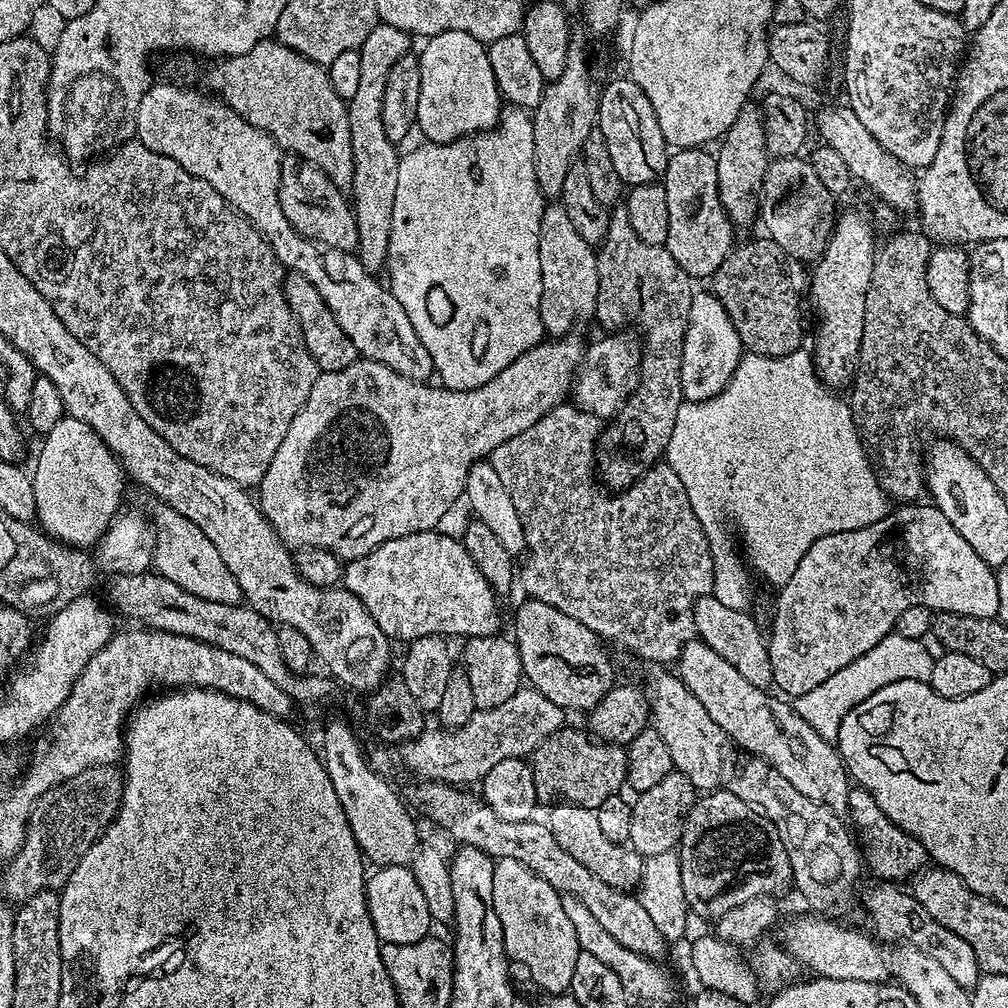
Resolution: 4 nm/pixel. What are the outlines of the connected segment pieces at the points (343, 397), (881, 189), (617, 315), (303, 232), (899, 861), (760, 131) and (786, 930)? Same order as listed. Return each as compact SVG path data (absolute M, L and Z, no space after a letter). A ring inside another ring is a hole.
M569 334L559 338L544 338L530 350L526 350L502 374L494 374L490 382L486 382L477 388L471 388L465 392L455 392L453 388L435 386L427 388L427 383L420 383L416 380L403 377L396 373L390 366L382 365L380 362L357 358L350 362L343 370L330 370L321 372L314 382L314 390L310 390L310 398L294 414L294 422L290 422L290 430L286 430L286 438L282 438L282 446L274 453L274 458L270 458L270 466L266 474L260 479L258 485L258 507L268 520L268 525L275 530L280 543L292 550L306 548L321 548L324 551L332 552L333 555L347 562L357 560L370 550L382 546L384 542L390 542L394 538L409 536L415 532L431 532L441 527L440 519L452 508L452 503L456 499L464 496L464 483L468 477L470 466L477 460L491 457L502 442L510 442L514 434L522 434L522 430L530 430L538 418L550 414L550 410L560 407L565 403L566 397L571 393L572 382L576 379L576 368L580 361L584 359L585 341L579 340L579 335Z
M843 103L840 104L834 105L833 108L822 109L817 116L815 113L814 128L815 131L816 128L820 131L820 140L838 152L839 157L846 162L853 181L861 180L862 183L873 188L880 195L883 203L889 204L897 214L915 213L918 208L916 202L917 177L911 171L906 170L904 164L898 162L898 158L894 158L894 154L887 152L878 142L878 138L874 138L870 130L866 130L866 126L862 126L858 114L854 114L852 108Z
M616 206L611 209L608 217L608 229L606 230L606 238L595 249L596 265L598 266L598 302L596 303L595 323L600 323L604 330L628 330L624 328L637 328L644 335L644 344L642 340L642 351L640 354L640 366L638 369L638 379L628 397L624 401L619 412L611 417L612 424L603 429L600 433L600 439L596 441L596 463L594 465L595 475L598 477L599 483L608 490L623 490L629 488L631 484L635 484L644 473L652 469L656 463L667 453L668 443L670 442L670 434L674 434L674 418L678 418L678 406L685 403L684 391L682 390L682 346L686 338L686 330L688 329L688 315L690 314L690 306L692 305L692 297L694 295L693 277L686 274L686 270L682 270L682 266L678 266L678 262L674 262L674 254L670 254L670 250L665 248L663 244L651 244L650 242L642 242L642 238L638 238L638 233L634 231L634 226L630 226L630 218L628 211L622 206Z
M285 155L280 166L278 202L281 204L282 214L289 220L294 231L305 239L324 244L328 248L352 252L358 242L358 230L349 197L318 165L311 164L301 156Z
M859 786L849 787L847 819L852 819L851 827L854 829L855 839L862 849L862 860L870 871L876 875L880 882L904 882L907 878L915 877L929 863L928 851L906 830L902 830L886 814L882 814L882 806L874 802L874 798L865 788Z
M749 102L738 114L738 118L734 118L734 122L724 131L722 139L719 141L718 147L720 152L715 153L716 169L718 170L718 190L720 191L720 201L726 210L729 220L737 229L744 228L748 223L755 221L758 216L758 189L764 181L764 175L770 167L770 157L768 147L764 141L764 121L762 112L759 107L754 106L755 103Z
M807 914L808 916L796 916L781 923L780 940L785 952L796 961L797 965L808 964L809 973L825 980L849 980L850 982L874 982L885 983L890 976L890 960L879 948L871 935L858 932L854 928L843 928L843 923L832 918L825 918L820 914Z

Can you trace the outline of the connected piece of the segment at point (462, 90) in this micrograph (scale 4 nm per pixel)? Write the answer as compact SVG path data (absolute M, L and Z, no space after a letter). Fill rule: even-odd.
M450 30L427 37L424 52L419 53L422 70L422 95L418 98L416 123L424 131L423 139L434 144L449 144L459 136L471 136L474 132L486 132L495 127L502 111L502 97L496 89L494 70L490 70L488 49L470 34Z

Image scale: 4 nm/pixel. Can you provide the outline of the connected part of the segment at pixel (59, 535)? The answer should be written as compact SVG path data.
M65 415L43 440L36 472L31 473L39 527L63 545L95 545L121 511L120 495L124 492L125 473L102 438L98 438L86 422L73 416Z

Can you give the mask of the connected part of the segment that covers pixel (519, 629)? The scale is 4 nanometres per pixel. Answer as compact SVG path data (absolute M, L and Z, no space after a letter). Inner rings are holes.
M531 598L516 612L514 641L521 656L523 679L550 702L565 710L587 713L614 686L612 664L603 652L600 637L581 630L579 622Z

